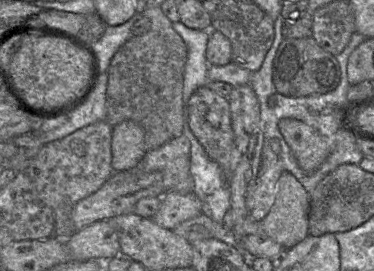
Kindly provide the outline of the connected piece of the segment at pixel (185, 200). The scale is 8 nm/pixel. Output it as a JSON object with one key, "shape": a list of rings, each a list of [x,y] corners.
{"shape":[[[166,192],[161,197],[161,205],[151,218],[157,225],[173,230],[180,223],[203,213],[203,205],[192,193]]]}

